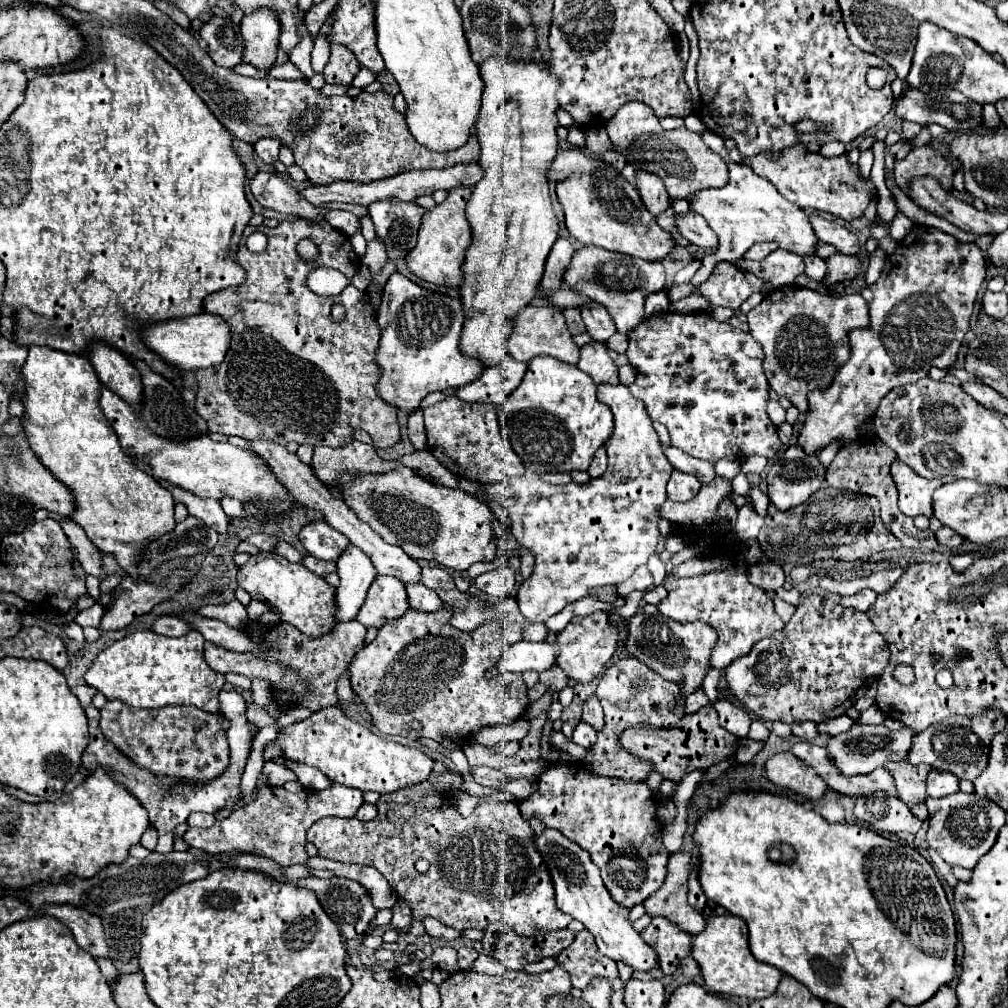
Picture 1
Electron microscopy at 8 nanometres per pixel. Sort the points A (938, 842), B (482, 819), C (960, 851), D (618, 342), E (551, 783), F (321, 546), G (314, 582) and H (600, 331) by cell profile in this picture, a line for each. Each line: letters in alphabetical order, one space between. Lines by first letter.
A C
B
D
E
F
G
H

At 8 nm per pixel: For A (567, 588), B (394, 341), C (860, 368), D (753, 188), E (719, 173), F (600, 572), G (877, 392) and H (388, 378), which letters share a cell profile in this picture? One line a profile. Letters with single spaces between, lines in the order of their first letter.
A F
B H
C G
D
E

